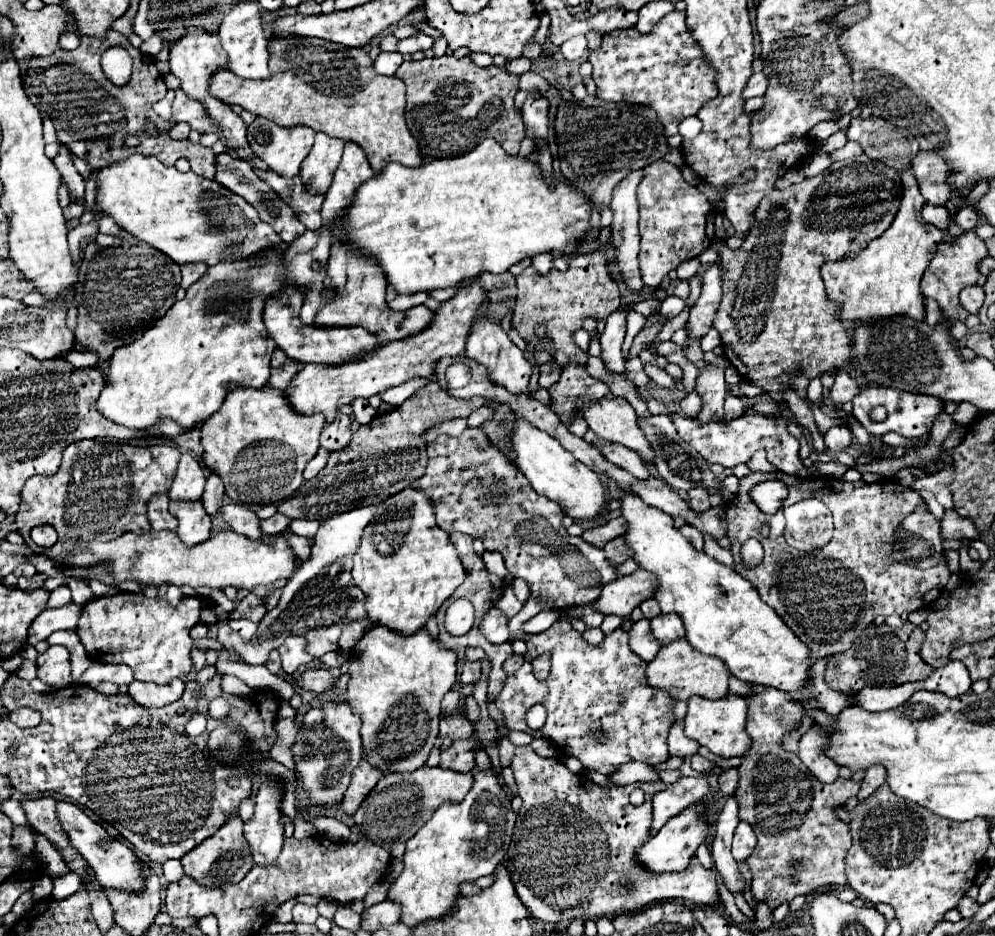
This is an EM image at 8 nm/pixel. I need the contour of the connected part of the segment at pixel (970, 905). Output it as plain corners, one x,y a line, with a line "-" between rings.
963,896
961,900
959,900
959,906
957,906
957,910
959,910
959,914
963,916
963,918
971,918
977,910
979,910
979,906
977,906
977,902
973,900
973,898
969,898
969,896

